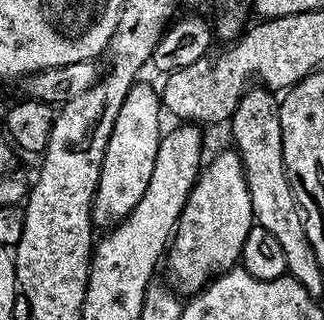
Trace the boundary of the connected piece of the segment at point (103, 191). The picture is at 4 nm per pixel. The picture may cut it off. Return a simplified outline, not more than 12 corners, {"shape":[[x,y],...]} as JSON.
{"shape":[[133,84],[103,154],[93,222],[127,218],[155,170],[158,89]]}

